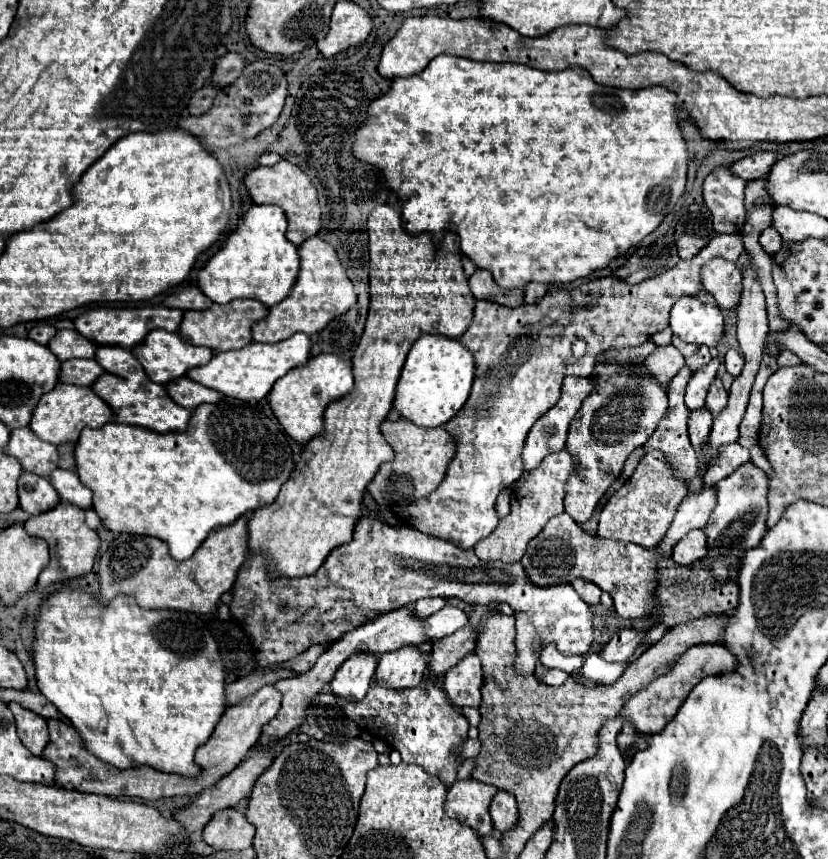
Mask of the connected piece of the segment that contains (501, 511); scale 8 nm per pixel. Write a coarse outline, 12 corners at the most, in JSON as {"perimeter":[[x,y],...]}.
{"perimeter":[[506,487],[498,495],[498,517],[510,513],[512,489]]}

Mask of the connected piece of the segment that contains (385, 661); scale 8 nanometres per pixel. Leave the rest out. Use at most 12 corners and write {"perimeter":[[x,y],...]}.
{"perimeter":[[406,645],[380,657],[374,683],[422,683],[428,655]]}

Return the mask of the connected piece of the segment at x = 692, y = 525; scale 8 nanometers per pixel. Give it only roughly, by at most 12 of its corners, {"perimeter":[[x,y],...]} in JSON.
{"perimeter":[[716,487],[688,493],[662,539],[662,555],[690,531],[704,529]]}

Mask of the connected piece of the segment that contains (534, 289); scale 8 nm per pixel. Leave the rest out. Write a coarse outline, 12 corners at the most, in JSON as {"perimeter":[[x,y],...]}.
{"perimeter":[[528,283],[524,287],[524,301],[536,303],[546,293],[546,285]]}

